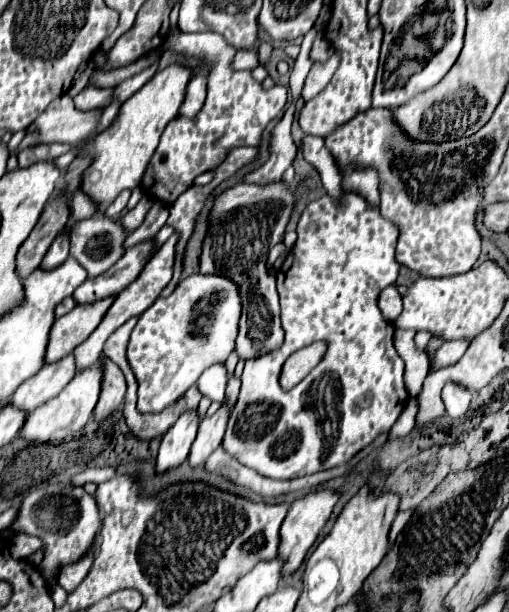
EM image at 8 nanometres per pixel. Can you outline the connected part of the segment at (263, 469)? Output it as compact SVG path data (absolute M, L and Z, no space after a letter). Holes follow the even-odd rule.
M346 193L340 199L324 195L308 203L296 231L298 239L276 275L284 343L264 357L246 361L240 395L222 441L224 449L240 463L270 479L294 479L350 461L378 433L388 431L408 403L402 379L404 361L392 343L394 325L382 317L378 307L378 295L398 277L400 265L394 261L398 227L380 215L378 205L372 207L364 197ZM314 341L326 341L326 355L306 379L292 387L292 391L284 391L278 383L284 361Z

